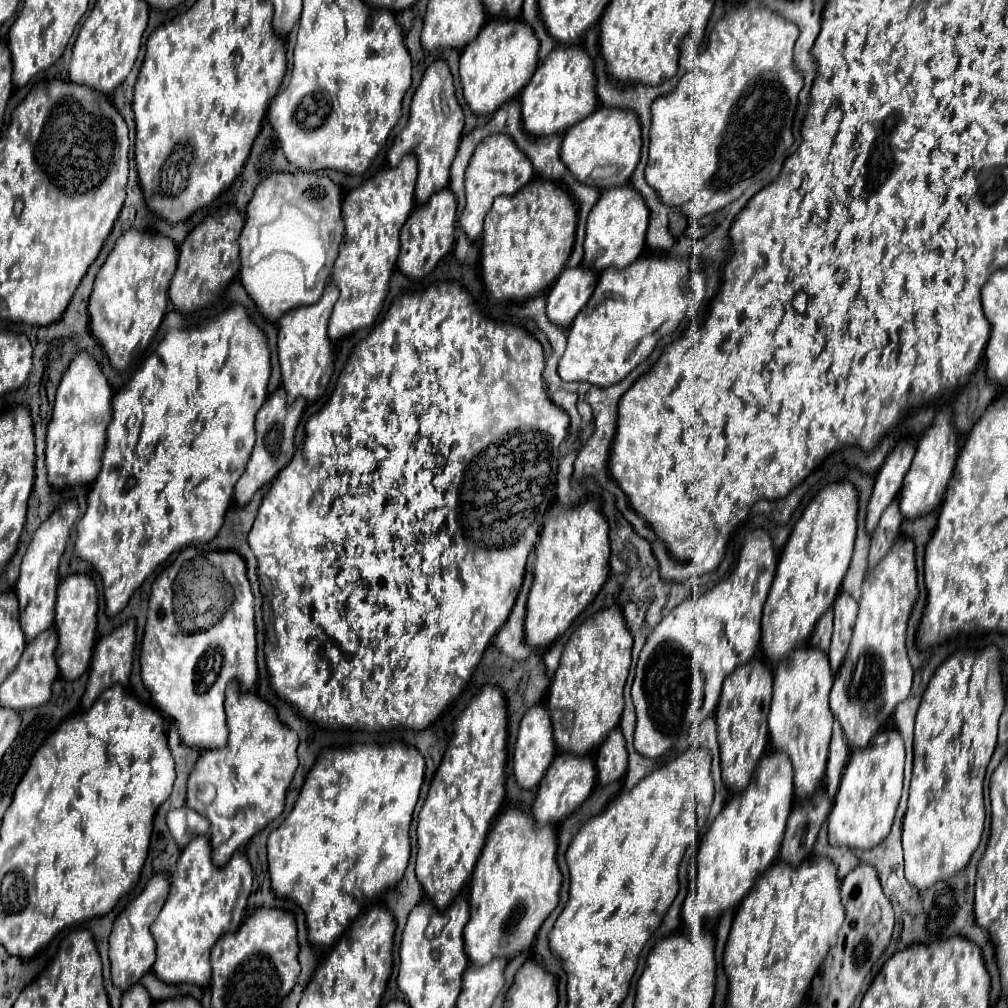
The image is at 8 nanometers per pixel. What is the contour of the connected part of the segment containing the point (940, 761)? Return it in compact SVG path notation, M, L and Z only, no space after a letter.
M993 645L985 647L985 649L975 651L975 653L959 650L951 657L947 657L935 671L933 679L929 681L919 711L917 711L917 719L915 719L915 767L913 767L913 777L911 777L911 791L909 791L909 805L907 805L907 813L903 819L903 851L905 851L905 877L911 885L915 885L919 891L931 889L935 883L945 881L953 875L957 875L961 869L965 869L971 861L971 855L975 853L975 849L979 847L981 835L983 835L983 827L985 827L985 805L983 805L983 781L985 781L985 773L987 773L987 765L991 761L991 755L995 751L995 743L997 743L997 723L999 717L1003 713L1005 707L1005 693L1001 689L1001 669L999 669L999 649Z

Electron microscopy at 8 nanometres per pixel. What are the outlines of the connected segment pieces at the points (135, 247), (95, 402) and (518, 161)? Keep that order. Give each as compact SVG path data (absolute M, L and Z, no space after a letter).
M135 229L119 237L115 249L101 265L89 299L89 329L107 353L111 367L119 373L131 365L133 353L143 353L155 337L167 309L167 291L175 269L175 243L163 235Z
M79 353L63 373L47 427L47 481L53 491L91 485L101 469L105 433L111 423L111 385L89 353Z
M491 135L481 141L481 145L475 149L475 153L467 165L467 173L465 173L467 203L459 217L459 225L465 231L465 235L469 237L469 241L477 241L481 237L483 219L485 219L487 211L491 209L493 199L497 195L517 193L523 185L527 185L527 181L531 181L531 177L533 177L533 165L531 165L531 161L527 161L527 155L521 153L519 147L511 141L511 137Z

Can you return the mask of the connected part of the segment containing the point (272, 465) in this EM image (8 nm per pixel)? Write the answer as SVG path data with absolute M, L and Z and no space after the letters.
M279 387L273 395L267 397L267 401L263 403L263 407L259 409L259 413L255 417L257 443L255 443L255 449L251 453L245 473L241 475L241 479L235 485L235 503L239 507L245 507L251 501L251 497L255 495L255 491L261 489L265 483L269 483L293 457L293 451L295 451L293 437L295 437L295 429L299 425L301 413L305 409L305 401L299 399L293 405L287 405L285 401L287 401L287 393L283 387Z

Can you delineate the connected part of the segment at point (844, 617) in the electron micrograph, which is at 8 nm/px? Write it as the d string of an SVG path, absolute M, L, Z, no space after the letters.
M841 591L837 595L837 599L835 599L833 611L835 611L835 629L833 629L833 641L831 641L831 649L829 649L829 659L831 659L833 673L837 673L841 663L843 663L843 657L847 653L849 641L851 641L855 617L857 617L857 601L849 593Z

